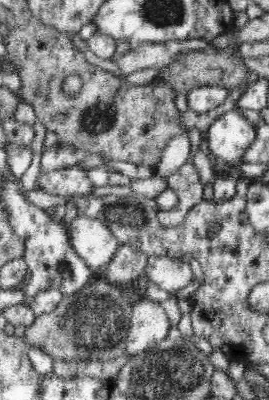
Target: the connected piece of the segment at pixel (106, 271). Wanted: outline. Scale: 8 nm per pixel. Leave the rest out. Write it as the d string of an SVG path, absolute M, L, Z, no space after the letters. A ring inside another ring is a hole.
M118 245L111 261L97 274L98 277L125 287L139 280L147 264L147 255L128 245Z

